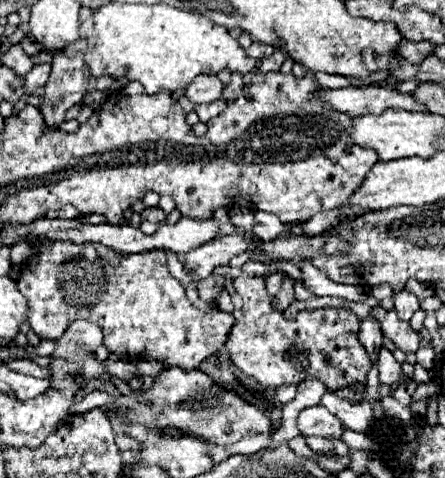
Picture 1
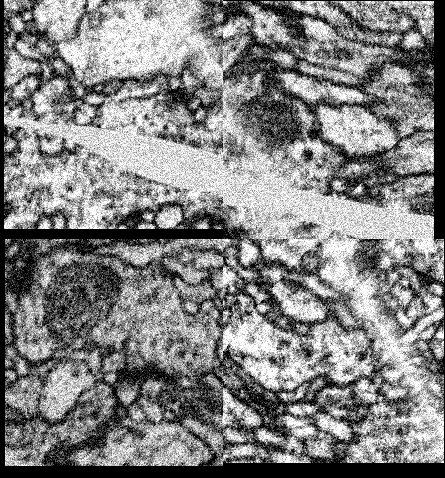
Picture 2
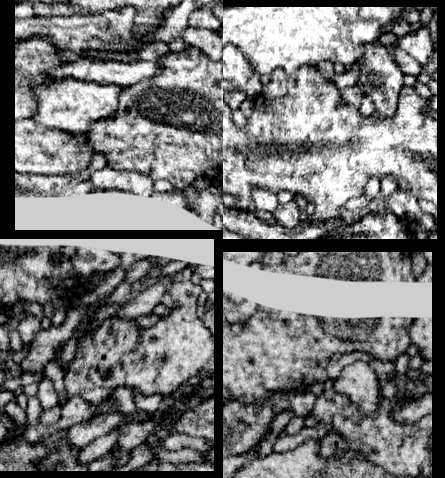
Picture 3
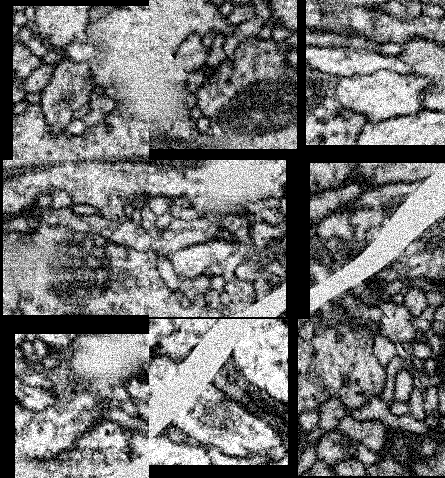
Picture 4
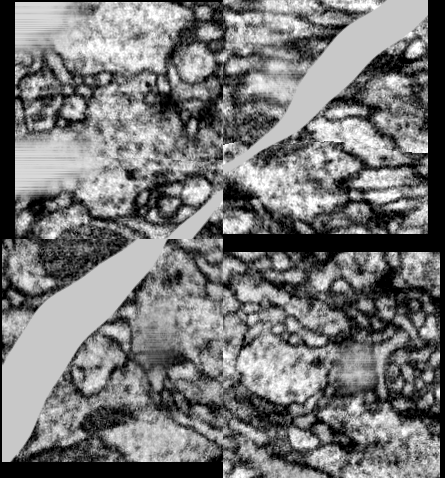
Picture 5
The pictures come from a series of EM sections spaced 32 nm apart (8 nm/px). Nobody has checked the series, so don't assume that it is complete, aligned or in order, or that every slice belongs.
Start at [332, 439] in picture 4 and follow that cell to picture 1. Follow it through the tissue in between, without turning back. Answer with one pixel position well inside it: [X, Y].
[316, 421]

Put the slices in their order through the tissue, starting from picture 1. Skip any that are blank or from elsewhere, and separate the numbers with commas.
1, 4, 3, 2, 5

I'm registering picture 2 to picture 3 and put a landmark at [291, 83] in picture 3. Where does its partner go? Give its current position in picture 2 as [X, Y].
[148, 90]

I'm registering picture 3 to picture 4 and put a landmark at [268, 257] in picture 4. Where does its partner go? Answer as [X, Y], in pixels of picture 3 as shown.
[158, 262]

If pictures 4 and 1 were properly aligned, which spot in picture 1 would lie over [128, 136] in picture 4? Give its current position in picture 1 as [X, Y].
[115, 127]

